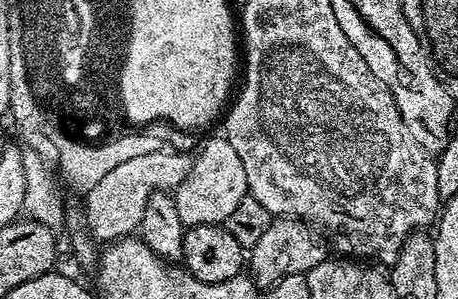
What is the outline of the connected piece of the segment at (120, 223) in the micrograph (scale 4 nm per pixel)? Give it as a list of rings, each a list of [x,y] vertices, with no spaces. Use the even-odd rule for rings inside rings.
[[[161,150],[136,156],[121,163],[119,167],[112,168],[84,196],[86,198],[85,227],[91,237],[97,243],[106,244],[135,233],[140,220],[143,219],[144,208],[147,207],[147,200],[151,195],[160,190],[170,192],[177,189],[177,186],[183,182],[184,176],[191,170],[192,162],[191,155]]]

